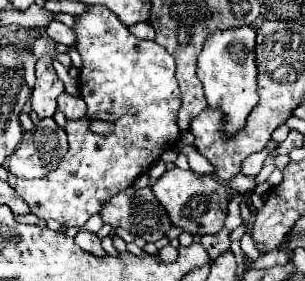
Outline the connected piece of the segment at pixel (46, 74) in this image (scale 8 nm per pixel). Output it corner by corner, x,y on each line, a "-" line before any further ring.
44,55
36,63
36,85
30,97
32,111
36,111
40,119
52,117
56,111
56,99
60,93
64,93
64,83
58,79
52,67
52,59

